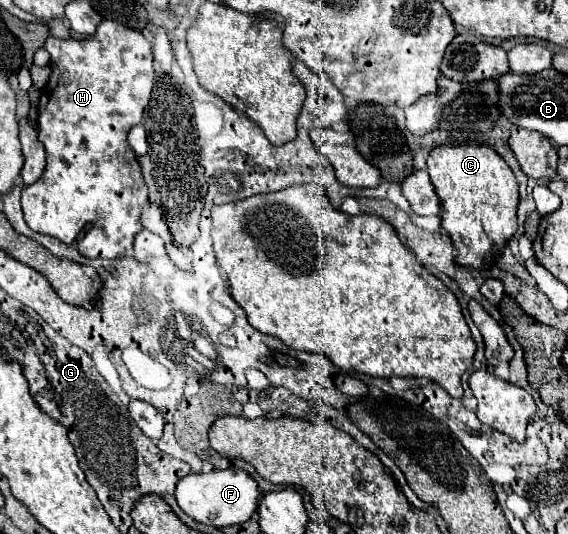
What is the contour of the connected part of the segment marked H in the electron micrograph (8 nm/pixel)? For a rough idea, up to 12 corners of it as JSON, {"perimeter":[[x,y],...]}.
{"perimeter":[[103,20],[49,36],[47,164],[27,226],[87,258],[163,240],[127,134],[153,90],[151,42]]}

